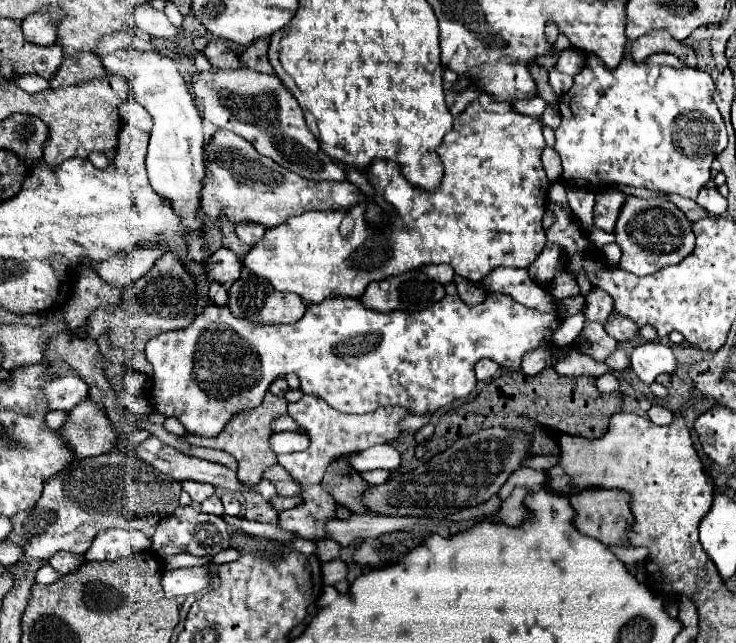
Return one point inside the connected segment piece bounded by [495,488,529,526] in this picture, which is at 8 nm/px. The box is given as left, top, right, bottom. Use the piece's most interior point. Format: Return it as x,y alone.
512,512

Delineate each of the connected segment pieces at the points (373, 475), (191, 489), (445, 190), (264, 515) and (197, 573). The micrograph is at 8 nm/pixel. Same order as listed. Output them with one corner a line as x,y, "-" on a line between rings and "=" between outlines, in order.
369,470
369,472
359,472
359,474
369,484
383,484
389,478
389,472
387,470
=
185,480
185,482
181,482
181,486
191,496
191,500
195,504
201,504
203,500
207,500
207,498
211,498
215,494
215,488
213,486
199,484
199,482
193,482
193,480
=
483,94
481,98
477,98
473,104
469,104
469,108
459,116
455,118
455,128
443,138
443,144
439,146
437,154
445,166
445,174
443,174
443,180
441,180
441,186
433,192
427,192
423,188
415,188
411,182
407,182
407,178
403,176
401,168
395,166
395,162
389,162
389,160
373,160
371,166
367,168
367,178
373,186
373,190
379,194
383,192
383,198
391,204
393,212
391,214
385,214
387,220
373,228
369,226
367,218
365,218
365,210
367,210
367,202
359,202
357,206
351,208
351,214
355,218
355,226
353,226
353,232
349,238
343,238
339,234
339,224
341,224
341,218
343,218
343,210
325,210
325,212
307,212
307,214
301,214
301,216
295,216
295,218
289,218
285,224
281,226
275,226
275,228
269,228
265,232
265,236
261,238
259,244
255,244
249,254
243,258
245,266
261,276
261,278
267,278
275,290
279,292
295,292
299,294
307,304
313,304
313,302
321,302
325,298
333,298
333,296
351,296
351,298
361,298
363,290
369,286
369,282
379,282
387,276
395,276
395,274
403,274
403,272
411,272
411,270
417,270
421,266
429,266
429,264
449,264
453,266
455,274
471,280
471,282
479,282
483,280
487,274
491,274
495,268
499,266
507,266
507,268
529,268
531,262
535,262
535,258
539,256
539,252
543,250
545,242
547,242
547,236
545,236
545,230
541,226
541,218
543,218
543,212
545,212
545,204
547,204
547,188
549,188
549,180
545,176
545,170
543,170
543,164
541,164
541,154
543,154
543,148
545,148
545,138
543,138
543,126
537,122
537,118
531,118
531,116
525,116
525,114
519,114
511,102
499,102
497,98
489,96
489,94
=
251,490
243,494
245,498
245,518
255,522
267,522
267,524
279,524
279,512
273,506
265,506
263,498
255,496
=
177,568
167,570
161,578
161,586
167,598
185,598
207,590
211,584
209,568

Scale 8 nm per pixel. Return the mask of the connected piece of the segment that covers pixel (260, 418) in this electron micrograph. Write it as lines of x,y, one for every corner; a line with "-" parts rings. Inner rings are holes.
267,392
267,396
265,396
265,400
263,400
261,406
235,414
235,418
231,418
227,422
227,426
223,428
221,434
217,434
213,438
205,438
205,436
197,436
197,434
185,434
183,442
187,442
189,446
217,448
217,450
229,452
231,456
235,456
235,460
239,464
239,468
237,468
239,480
245,482
245,484
255,484
257,480
261,480
261,474
263,474
263,470
267,466
277,464
277,456
271,450
271,446
269,446
269,438
273,436
271,424
273,424
273,420
277,420
277,418
281,418
281,416
287,414
287,404
289,402
285,398
275,398
275,396
271,396

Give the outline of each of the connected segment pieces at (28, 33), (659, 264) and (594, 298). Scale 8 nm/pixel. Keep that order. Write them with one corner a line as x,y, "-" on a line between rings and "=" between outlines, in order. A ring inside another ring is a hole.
47,6
45,10
29,14
23,22
23,34
25,40
39,46
49,46
57,42
57,24
63,18
63,12
57,10
57,6
=
637,196
627,198
619,214
619,222
615,226
615,236
623,252
617,266
637,276
647,276
671,264
679,264
679,260
691,254
695,246
695,236
691,234
691,222
683,216
683,212
675,204
661,198
651,198
651,200
643,200
=
591,286
591,290
585,294
585,316
587,320
597,320
597,322
605,322
607,316
611,314
613,310
613,302
609,298
607,292

